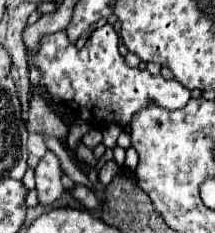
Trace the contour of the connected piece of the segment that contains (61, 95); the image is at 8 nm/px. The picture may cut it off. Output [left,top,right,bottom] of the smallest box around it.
[28,24,192,126]

